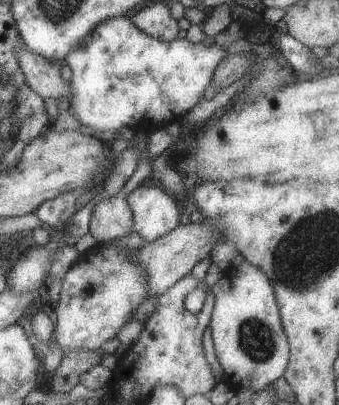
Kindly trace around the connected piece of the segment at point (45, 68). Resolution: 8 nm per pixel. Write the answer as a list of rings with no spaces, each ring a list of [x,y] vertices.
[[[27,47],[18,52],[18,59],[26,74],[29,86],[43,99],[61,100],[65,96],[71,98],[70,83],[63,80],[57,65],[53,65],[51,61]]]

